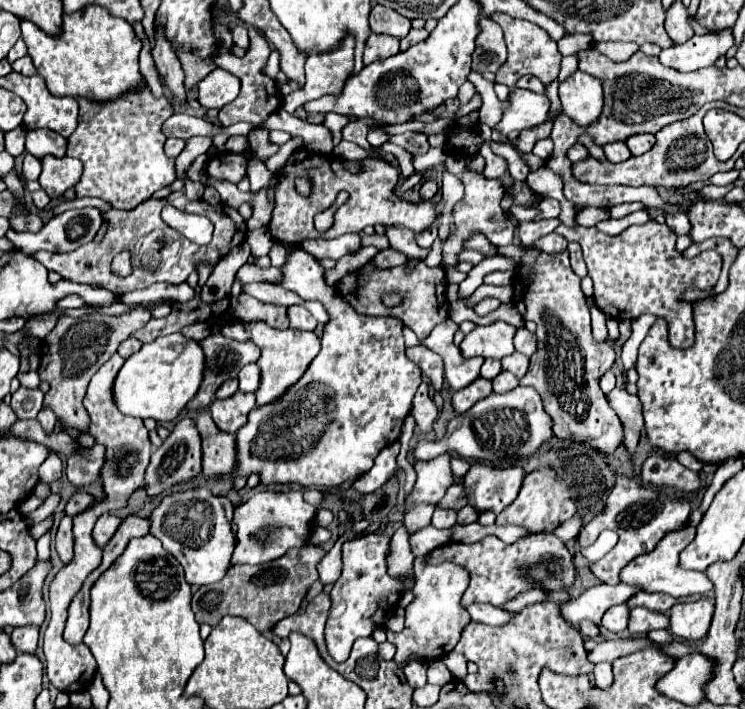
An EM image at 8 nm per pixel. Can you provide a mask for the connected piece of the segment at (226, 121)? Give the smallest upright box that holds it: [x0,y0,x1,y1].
[215,28,283,126]

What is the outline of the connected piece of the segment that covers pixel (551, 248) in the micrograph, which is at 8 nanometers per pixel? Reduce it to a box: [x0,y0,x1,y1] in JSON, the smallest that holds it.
[531,232,569,254]

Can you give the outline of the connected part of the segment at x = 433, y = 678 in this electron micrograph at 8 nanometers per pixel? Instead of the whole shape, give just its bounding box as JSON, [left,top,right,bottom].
[427,660,451,686]

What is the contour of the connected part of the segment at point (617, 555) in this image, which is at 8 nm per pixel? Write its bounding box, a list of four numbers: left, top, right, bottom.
[579,476,691,584]

